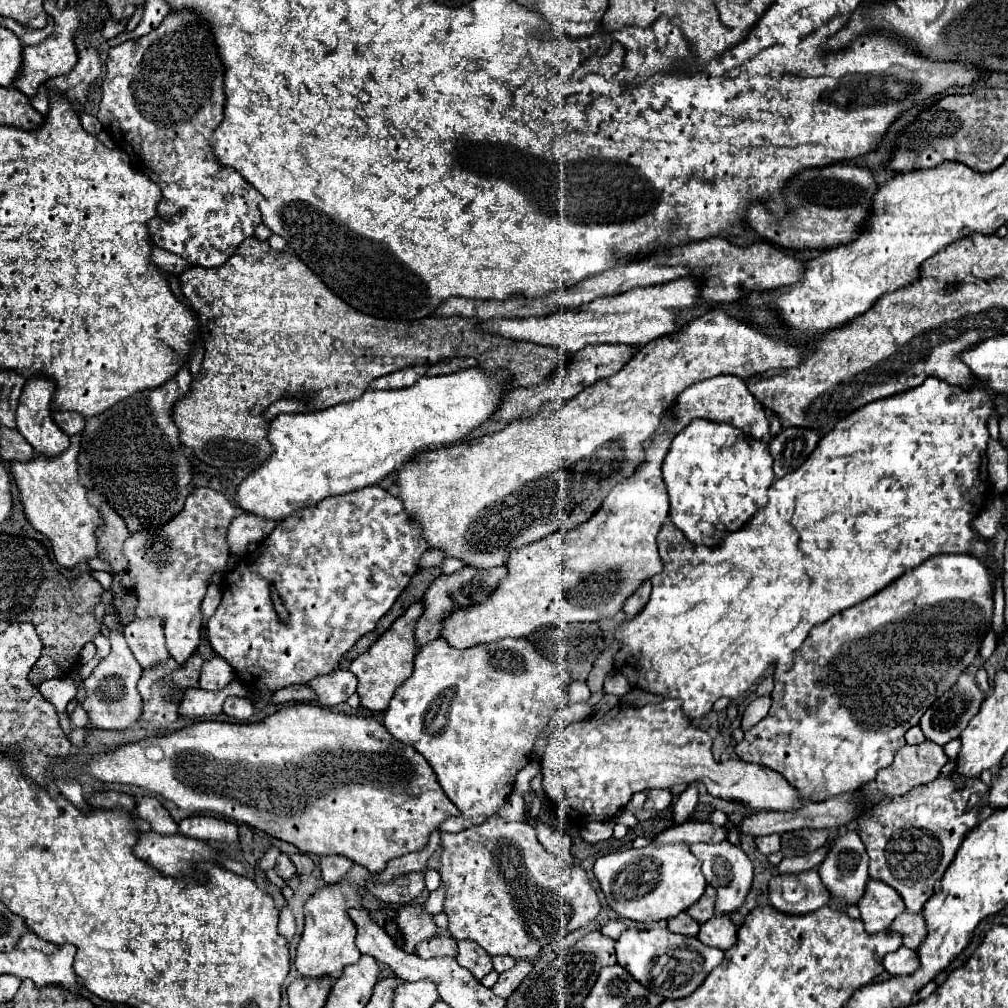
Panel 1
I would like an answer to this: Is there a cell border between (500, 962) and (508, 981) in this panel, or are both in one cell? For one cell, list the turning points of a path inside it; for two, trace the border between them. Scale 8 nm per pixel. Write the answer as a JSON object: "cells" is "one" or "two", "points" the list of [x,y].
{"cells":"two","points":[[500,974],[504,973],[504,971],[509,971],[510,969],[512,969],[512,967],[514,967],[514,965],[517,962]]}

